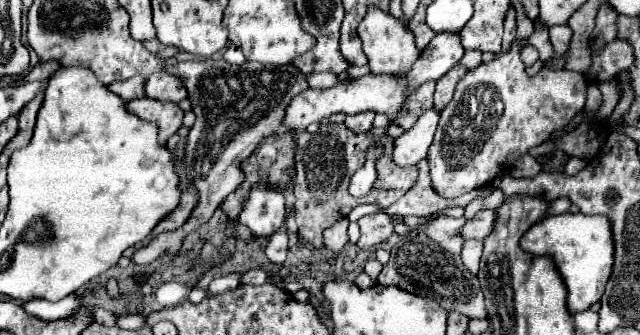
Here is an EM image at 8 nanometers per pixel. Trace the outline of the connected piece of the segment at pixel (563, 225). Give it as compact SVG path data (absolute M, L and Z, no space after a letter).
M572 212L546 216L524 234L520 246L536 256L554 258L558 272L562 274L564 284L568 288L568 308L572 314L588 310L592 304L600 302L606 282L612 274L614 242L612 242L612 222L608 222L608 218Z

